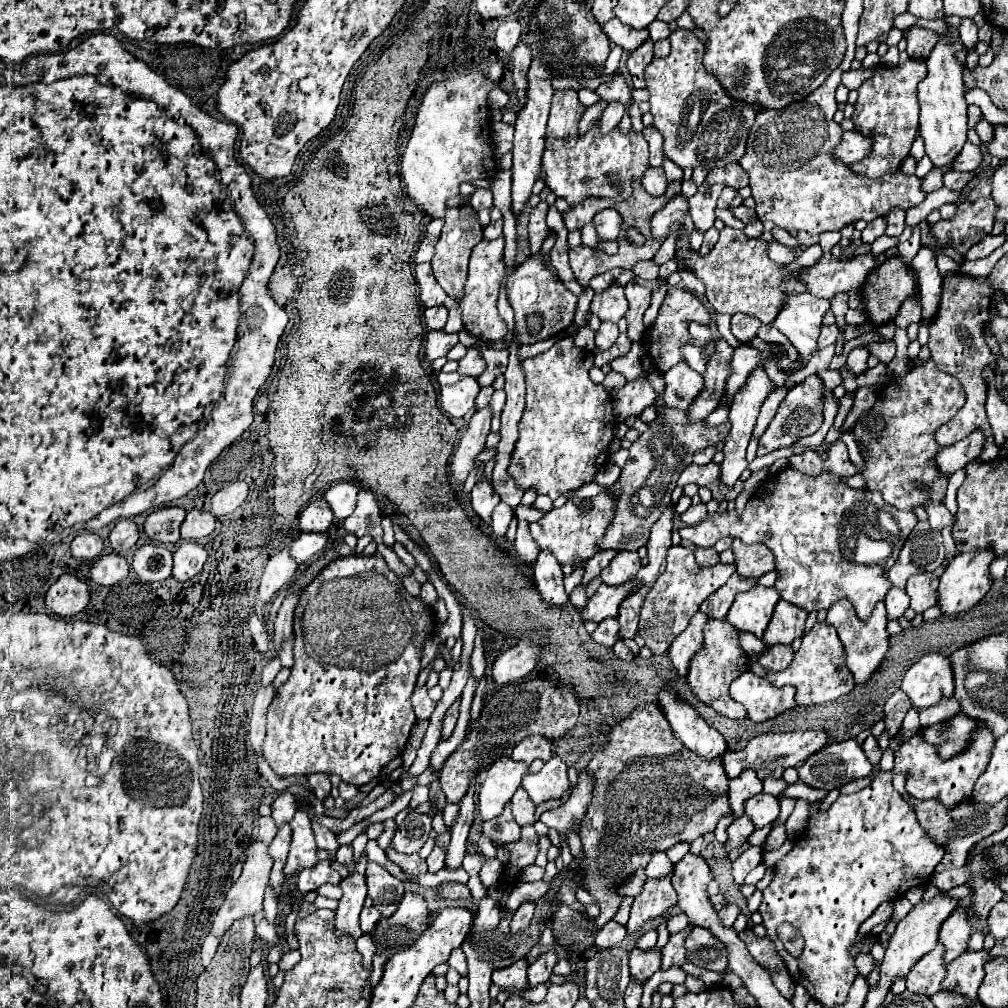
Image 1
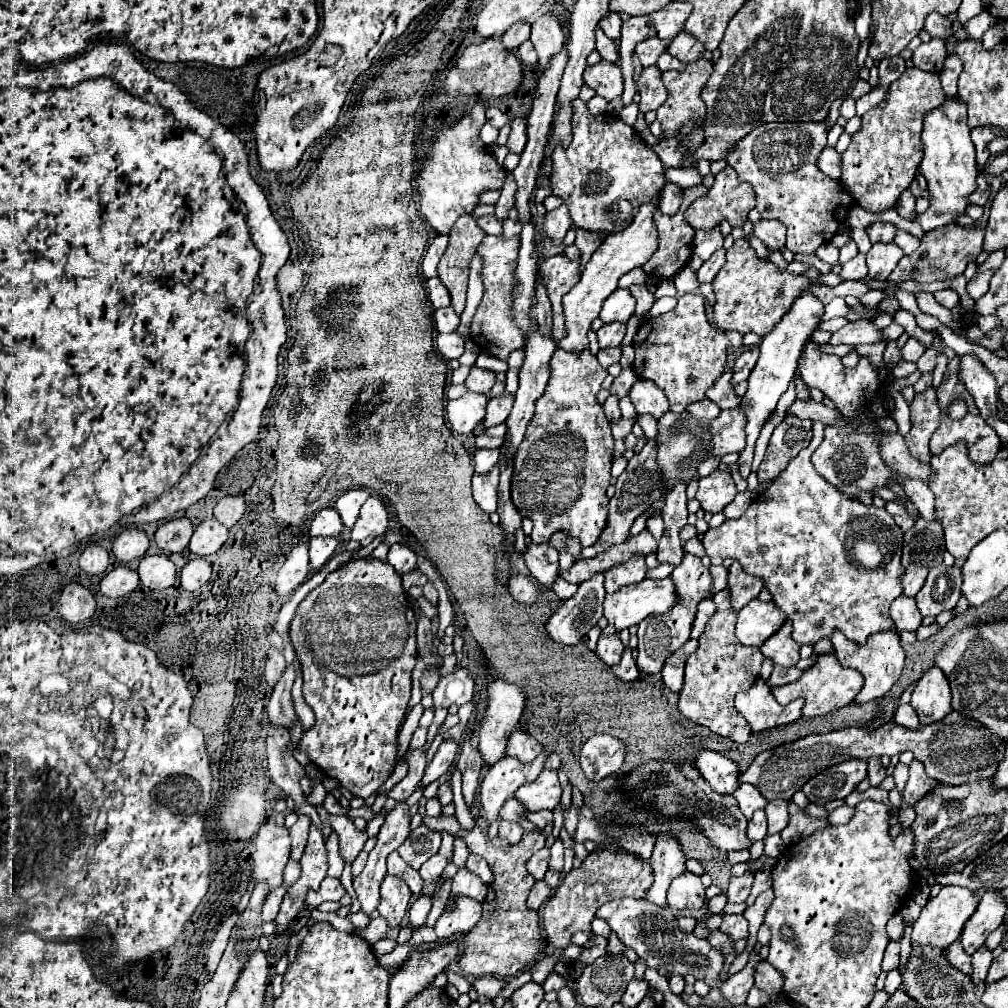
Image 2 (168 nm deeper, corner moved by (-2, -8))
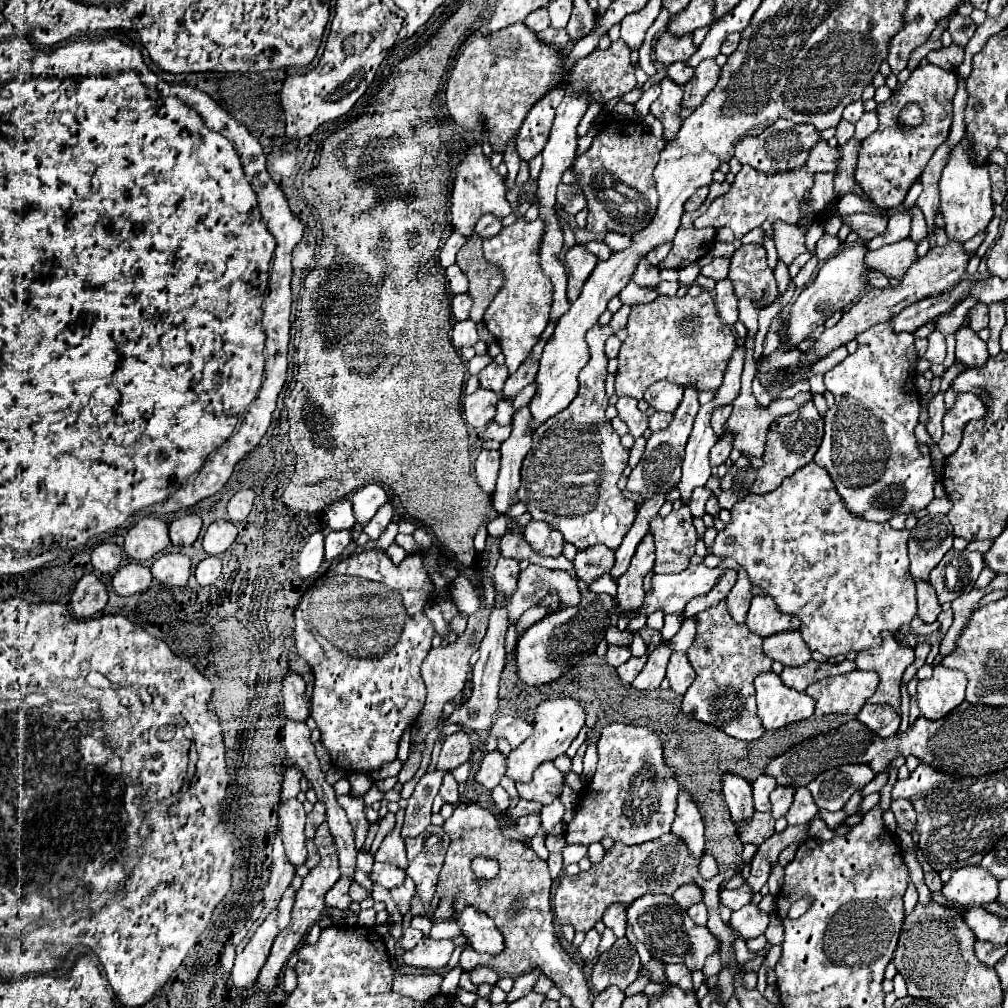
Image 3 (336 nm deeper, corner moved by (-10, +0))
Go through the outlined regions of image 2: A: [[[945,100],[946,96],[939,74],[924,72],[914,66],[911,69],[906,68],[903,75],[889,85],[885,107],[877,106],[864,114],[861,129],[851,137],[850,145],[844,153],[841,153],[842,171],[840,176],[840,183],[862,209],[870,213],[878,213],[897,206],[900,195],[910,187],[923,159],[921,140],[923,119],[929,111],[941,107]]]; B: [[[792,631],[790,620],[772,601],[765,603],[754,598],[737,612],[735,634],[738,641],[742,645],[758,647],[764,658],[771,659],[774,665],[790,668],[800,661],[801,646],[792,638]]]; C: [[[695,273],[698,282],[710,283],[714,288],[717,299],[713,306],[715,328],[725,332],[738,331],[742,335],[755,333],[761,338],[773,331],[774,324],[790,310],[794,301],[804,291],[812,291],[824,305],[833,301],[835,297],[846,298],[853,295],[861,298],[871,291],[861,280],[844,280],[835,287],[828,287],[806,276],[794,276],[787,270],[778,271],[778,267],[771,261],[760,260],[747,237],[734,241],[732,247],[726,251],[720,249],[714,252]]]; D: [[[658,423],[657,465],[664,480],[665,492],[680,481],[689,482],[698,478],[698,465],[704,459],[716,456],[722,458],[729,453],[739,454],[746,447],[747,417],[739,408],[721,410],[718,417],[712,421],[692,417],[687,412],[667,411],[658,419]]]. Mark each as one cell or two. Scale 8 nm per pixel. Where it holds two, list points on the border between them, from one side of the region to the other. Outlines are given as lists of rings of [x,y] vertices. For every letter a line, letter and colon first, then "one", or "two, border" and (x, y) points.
A: one
B: two, border (787, 620), (773, 633), (759, 648)
C: two, border (725, 251), (724, 264), (716, 273), (711, 283)
D: one

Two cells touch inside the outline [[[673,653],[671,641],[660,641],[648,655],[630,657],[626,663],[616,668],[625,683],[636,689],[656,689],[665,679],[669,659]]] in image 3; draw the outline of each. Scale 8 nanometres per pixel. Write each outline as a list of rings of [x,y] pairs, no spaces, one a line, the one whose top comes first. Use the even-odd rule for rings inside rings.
[[[660,641],[647,655],[647,663],[644,664],[642,671],[631,683],[636,689],[649,690],[656,689],[665,679],[669,659],[673,653],[671,641]]]
[[[644,654],[642,657],[630,657],[626,663],[616,668],[618,675],[622,678],[625,683],[632,683],[636,676],[644,668],[644,664],[647,663],[647,655]]]

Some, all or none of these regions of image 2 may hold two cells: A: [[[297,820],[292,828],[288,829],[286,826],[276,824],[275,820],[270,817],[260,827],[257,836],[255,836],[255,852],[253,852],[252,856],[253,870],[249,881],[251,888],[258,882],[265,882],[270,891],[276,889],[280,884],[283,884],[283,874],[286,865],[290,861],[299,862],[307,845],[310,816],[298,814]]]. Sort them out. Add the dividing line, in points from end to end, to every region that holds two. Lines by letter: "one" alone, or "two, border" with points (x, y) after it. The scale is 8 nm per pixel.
A: two, border (289, 829), (290, 845), (291, 860)

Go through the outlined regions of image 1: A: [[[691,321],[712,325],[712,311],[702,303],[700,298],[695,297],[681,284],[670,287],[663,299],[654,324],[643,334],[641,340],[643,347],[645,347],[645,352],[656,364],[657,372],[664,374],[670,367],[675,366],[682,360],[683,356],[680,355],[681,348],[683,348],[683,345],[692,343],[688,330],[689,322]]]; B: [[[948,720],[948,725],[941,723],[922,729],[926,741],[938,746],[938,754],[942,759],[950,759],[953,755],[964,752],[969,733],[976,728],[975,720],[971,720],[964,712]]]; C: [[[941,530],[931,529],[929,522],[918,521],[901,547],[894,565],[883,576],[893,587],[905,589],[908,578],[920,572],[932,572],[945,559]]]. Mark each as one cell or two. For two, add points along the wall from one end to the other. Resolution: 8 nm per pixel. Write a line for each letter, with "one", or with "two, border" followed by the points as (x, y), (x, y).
A: one
B: one
C: one

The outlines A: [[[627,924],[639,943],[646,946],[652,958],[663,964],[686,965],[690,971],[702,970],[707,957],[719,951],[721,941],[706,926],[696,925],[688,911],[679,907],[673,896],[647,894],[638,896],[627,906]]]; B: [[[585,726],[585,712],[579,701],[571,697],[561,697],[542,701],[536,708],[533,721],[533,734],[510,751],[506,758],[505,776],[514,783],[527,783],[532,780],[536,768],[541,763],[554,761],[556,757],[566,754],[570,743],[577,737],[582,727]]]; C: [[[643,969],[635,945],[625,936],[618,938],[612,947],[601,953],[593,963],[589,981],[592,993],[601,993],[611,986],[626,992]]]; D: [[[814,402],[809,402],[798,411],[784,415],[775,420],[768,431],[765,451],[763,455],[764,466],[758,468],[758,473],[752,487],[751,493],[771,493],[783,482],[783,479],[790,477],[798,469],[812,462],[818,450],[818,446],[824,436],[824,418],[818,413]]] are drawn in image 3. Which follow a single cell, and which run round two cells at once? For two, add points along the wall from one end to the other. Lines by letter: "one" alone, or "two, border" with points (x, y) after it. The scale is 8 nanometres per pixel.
A: one
B: one
C: one
D: one

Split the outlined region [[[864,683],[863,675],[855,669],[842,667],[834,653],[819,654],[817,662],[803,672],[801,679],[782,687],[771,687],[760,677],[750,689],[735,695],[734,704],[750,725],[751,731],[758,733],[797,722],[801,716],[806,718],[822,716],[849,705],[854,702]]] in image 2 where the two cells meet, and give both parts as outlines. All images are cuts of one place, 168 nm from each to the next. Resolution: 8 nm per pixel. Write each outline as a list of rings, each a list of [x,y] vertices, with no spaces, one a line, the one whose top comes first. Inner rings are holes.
[[[834,653],[829,655],[819,654],[817,662],[803,672],[801,679],[782,687],[771,687],[771,691],[776,701],[783,706],[789,705],[795,699],[803,698],[805,702],[802,708],[803,716],[813,718],[818,715],[826,715],[853,703],[864,683],[863,675],[855,669],[842,667]]]
[[[760,677],[750,689],[735,695],[734,704],[750,725],[751,731],[758,733],[797,722],[803,716],[805,702],[803,698],[798,698],[789,705],[780,705],[774,698],[771,686]]]

